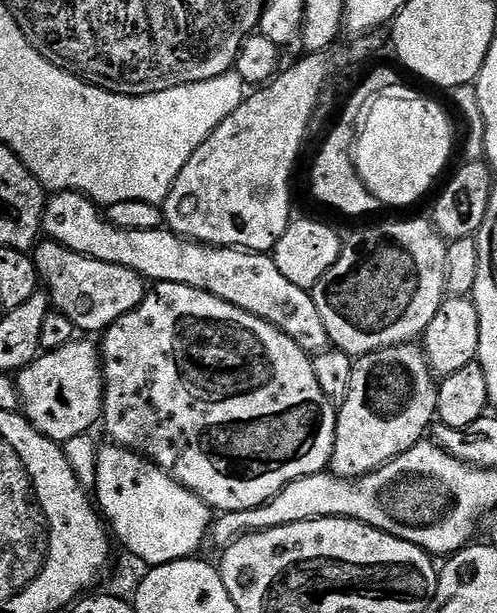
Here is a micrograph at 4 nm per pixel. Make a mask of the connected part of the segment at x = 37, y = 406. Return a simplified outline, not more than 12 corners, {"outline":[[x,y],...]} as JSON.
{"outline":[[90,339],[18,373],[22,415],[42,436],[86,436],[103,415]]}

